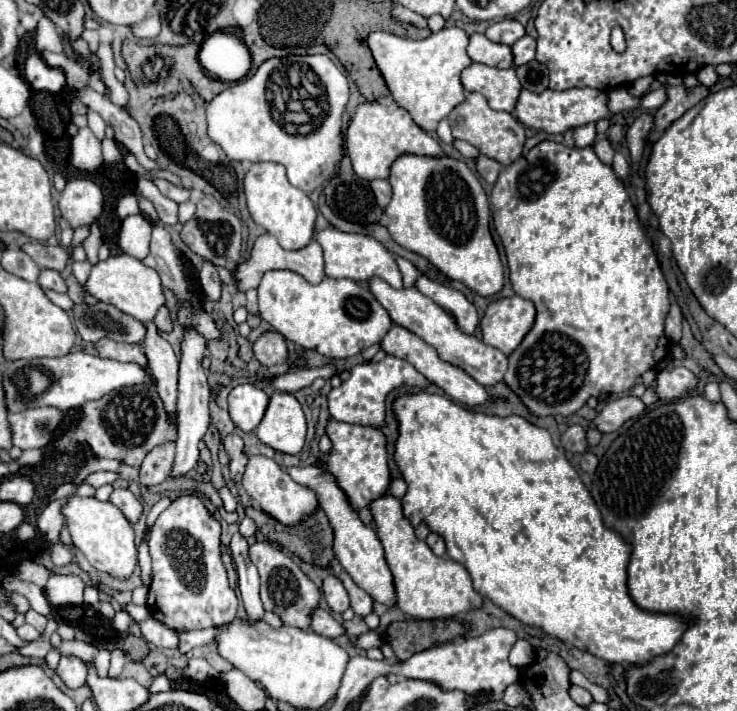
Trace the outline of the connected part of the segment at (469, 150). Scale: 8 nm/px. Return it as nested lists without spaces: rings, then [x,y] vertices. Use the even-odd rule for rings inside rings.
[[[454,140],[454,148],[464,156],[464,158],[468,158],[468,160],[476,160],[478,156],[480,156],[480,152],[476,152],[468,142],[464,142],[464,140]]]

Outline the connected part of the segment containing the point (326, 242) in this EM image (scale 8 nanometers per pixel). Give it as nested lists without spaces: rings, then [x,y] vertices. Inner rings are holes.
[[[328,226],[320,232],[316,232],[316,242],[324,250],[324,270],[330,278],[350,278],[366,282],[370,276],[378,276],[386,280],[392,288],[402,288],[402,276],[398,272],[398,266],[392,258],[392,254],[372,236],[356,234],[356,232],[342,232],[334,226]]]

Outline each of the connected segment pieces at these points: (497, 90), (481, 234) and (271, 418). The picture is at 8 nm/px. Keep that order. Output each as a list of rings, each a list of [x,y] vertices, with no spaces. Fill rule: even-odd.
[[[470,64],[462,72],[462,86],[466,92],[480,92],[486,96],[492,110],[512,112],[520,94],[520,80],[514,68],[494,68],[486,64]]]
[[[402,154],[390,166],[392,200],[384,210],[392,238],[428,258],[450,280],[466,284],[480,296],[496,294],[504,284],[504,268],[490,236],[490,204],[486,192],[460,158]]]
[[[286,392],[270,396],[268,410],[256,428],[256,436],[270,448],[284,454],[298,454],[306,434],[306,417],[298,400]]]

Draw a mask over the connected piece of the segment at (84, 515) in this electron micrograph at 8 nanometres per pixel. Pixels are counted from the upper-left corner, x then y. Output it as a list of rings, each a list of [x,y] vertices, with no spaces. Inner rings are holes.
[[[72,494],[62,506],[64,522],[70,530],[74,546],[88,558],[88,562],[100,570],[108,572],[114,578],[128,578],[136,566],[136,548],[134,548],[134,530],[132,524],[124,518],[124,514],[112,504],[102,502],[98,498],[82,498]]]

